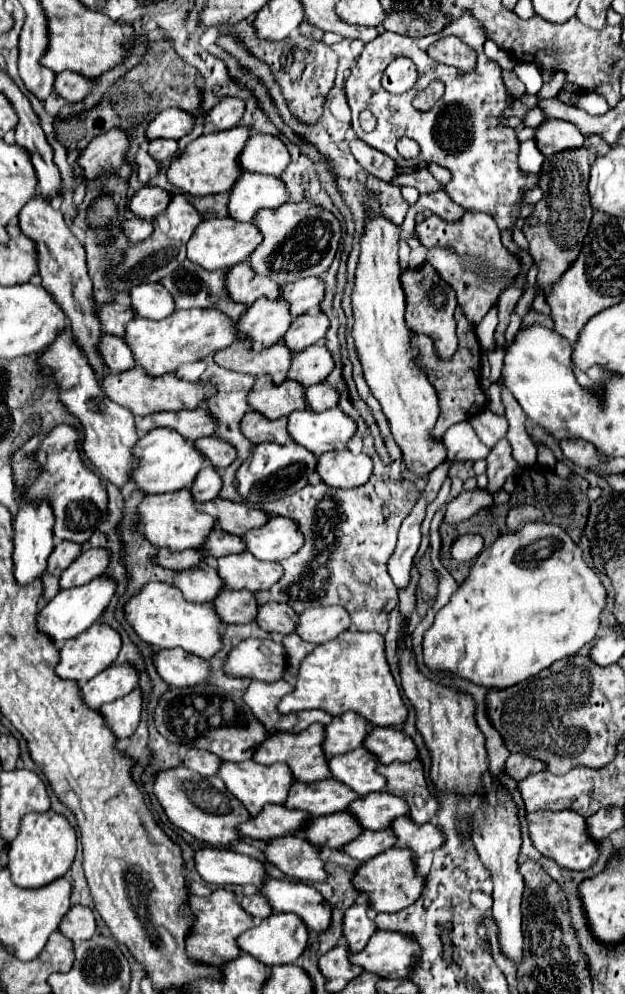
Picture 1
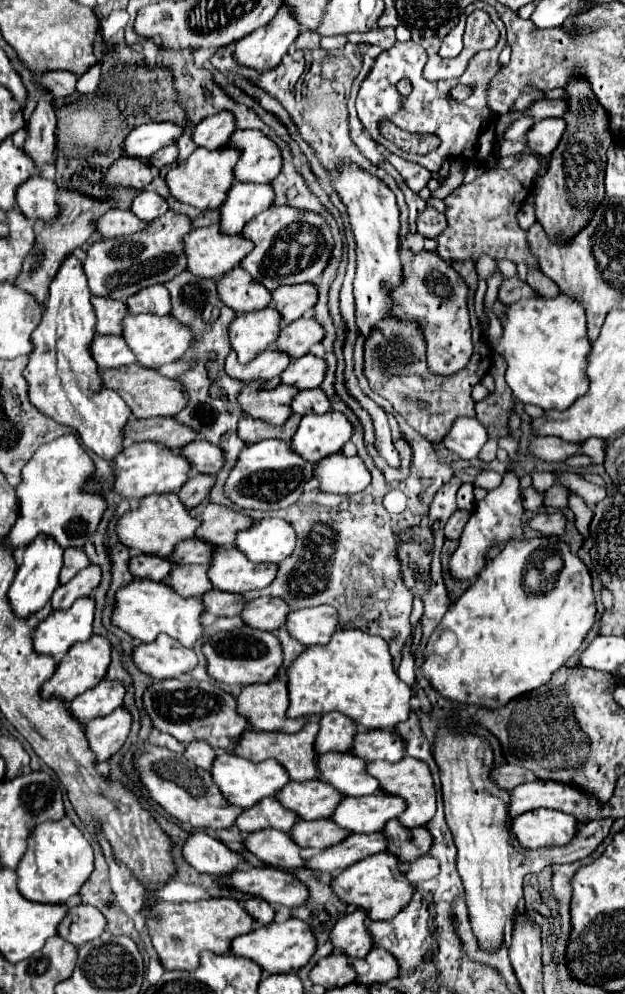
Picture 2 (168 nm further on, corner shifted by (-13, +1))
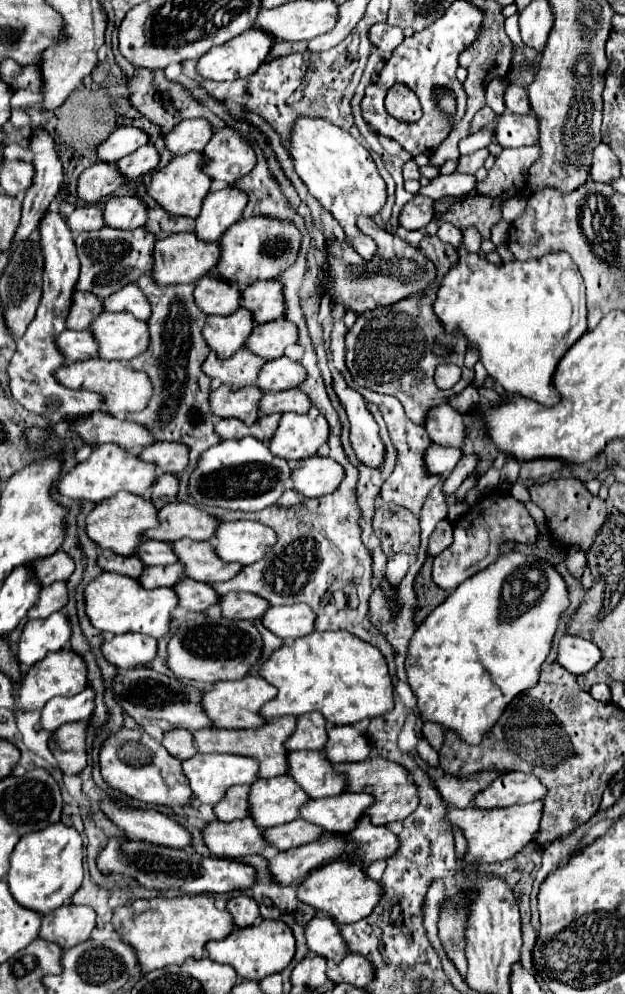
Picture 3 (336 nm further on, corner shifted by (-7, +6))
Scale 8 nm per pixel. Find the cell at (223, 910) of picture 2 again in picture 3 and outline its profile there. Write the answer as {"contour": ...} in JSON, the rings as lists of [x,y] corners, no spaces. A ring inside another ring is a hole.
{"contour":[[[184,895],[174,899],[136,899],[128,905],[116,907],[110,921],[114,931],[128,943],[138,957],[142,973],[162,969],[168,965],[182,965],[186,959],[202,959],[208,941],[220,941],[232,931],[232,919],[226,909],[220,911],[208,895]]]}

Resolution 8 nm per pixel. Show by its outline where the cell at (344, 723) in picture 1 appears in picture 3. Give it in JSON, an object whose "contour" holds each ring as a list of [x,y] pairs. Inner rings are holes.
{"contour":[[[304,713],[296,719],[296,729],[284,743],[288,751],[296,749],[312,749],[320,751],[326,741],[326,721],[320,713]]]}

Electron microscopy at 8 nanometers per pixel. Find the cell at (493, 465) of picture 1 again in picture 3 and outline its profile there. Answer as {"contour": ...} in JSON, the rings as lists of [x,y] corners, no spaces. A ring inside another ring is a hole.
{"contour":[[[494,493],[482,497],[466,519],[458,519],[454,525],[454,543],[446,547],[432,563],[432,579],[442,589],[456,589],[462,581],[486,569],[500,557],[500,545],[504,543],[524,543],[532,545],[536,541],[536,525],[522,503],[518,503],[508,493]],[[482,509],[482,515],[478,511]],[[486,509],[486,511],[484,511]]]}

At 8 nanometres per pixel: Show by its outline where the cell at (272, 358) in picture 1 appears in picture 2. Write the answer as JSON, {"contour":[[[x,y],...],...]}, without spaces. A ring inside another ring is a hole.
{"contour":[[[268,348],[258,358],[240,364],[236,360],[234,350],[226,358],[226,374],[232,378],[238,378],[242,382],[252,382],[252,380],[264,380],[266,386],[278,386],[280,384],[280,374],[288,368],[292,358],[286,352]]]}

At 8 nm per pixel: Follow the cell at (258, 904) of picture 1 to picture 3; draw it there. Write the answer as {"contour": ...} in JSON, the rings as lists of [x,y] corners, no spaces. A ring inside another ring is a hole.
{"contour":[[[246,895],[232,897],[226,903],[226,911],[232,915],[232,921],[236,927],[248,927],[248,925],[256,923],[260,917],[256,901],[252,897],[246,897]]]}

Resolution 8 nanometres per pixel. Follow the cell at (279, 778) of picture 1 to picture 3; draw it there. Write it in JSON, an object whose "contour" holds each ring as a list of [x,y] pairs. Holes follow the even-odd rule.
{"contour":[[[196,753],[192,759],[182,761],[182,773],[190,781],[190,791],[192,791],[192,801],[194,803],[208,803],[216,805],[220,797],[224,797],[226,789],[232,785],[252,785],[258,777],[258,761],[252,757],[236,757],[236,755],[202,755]]]}

